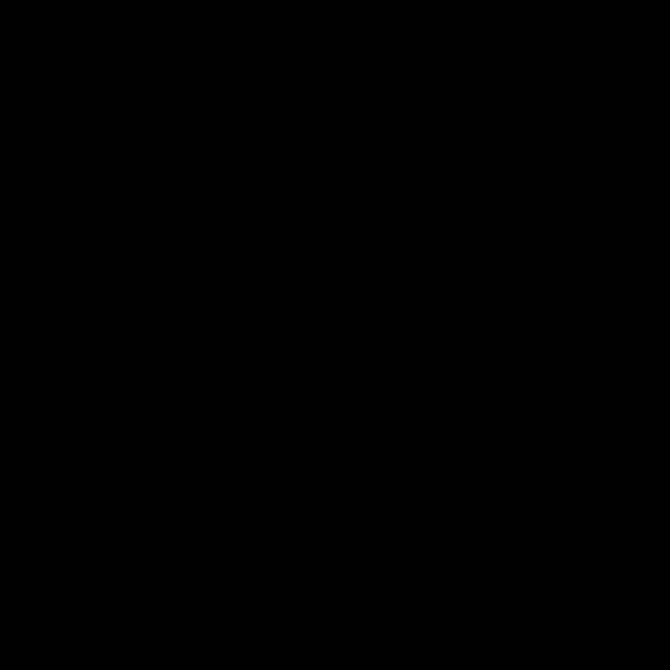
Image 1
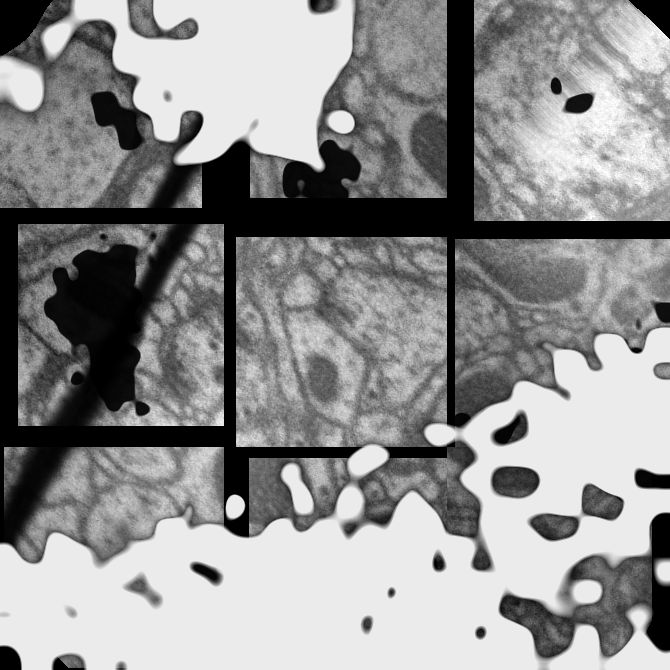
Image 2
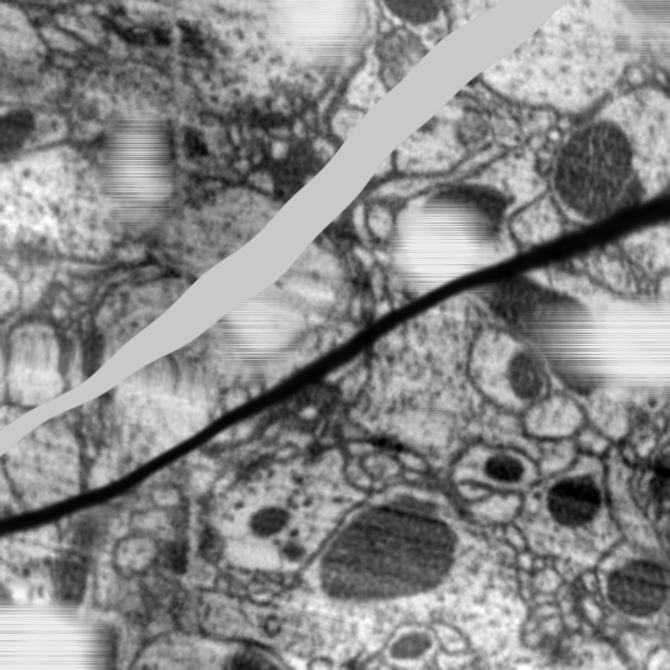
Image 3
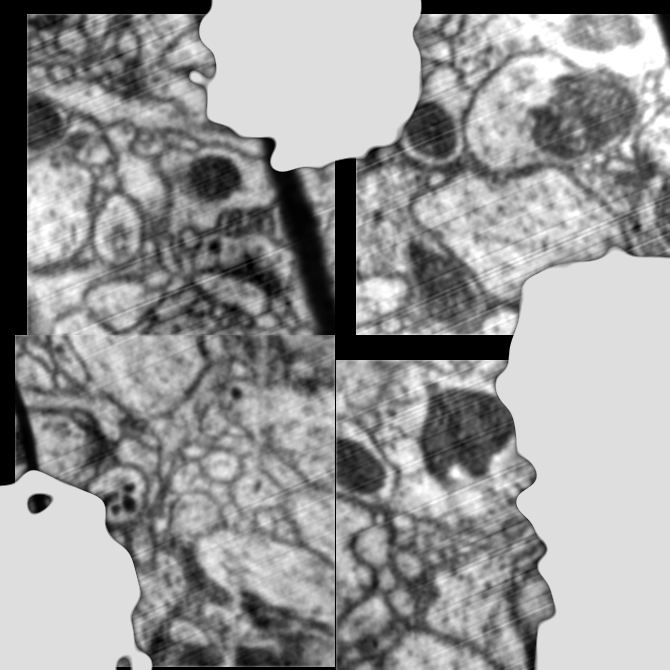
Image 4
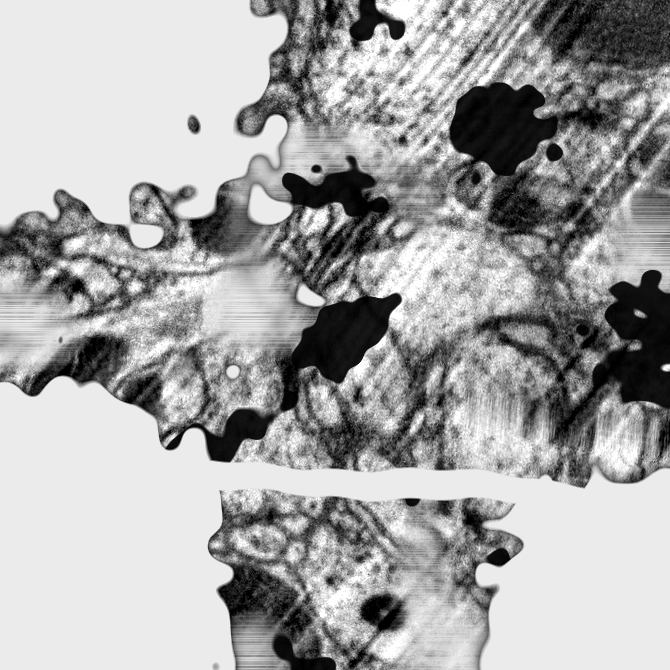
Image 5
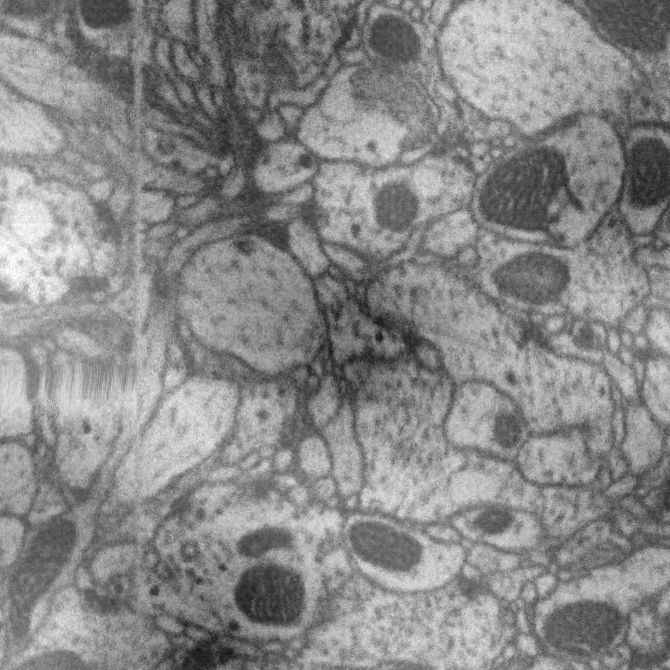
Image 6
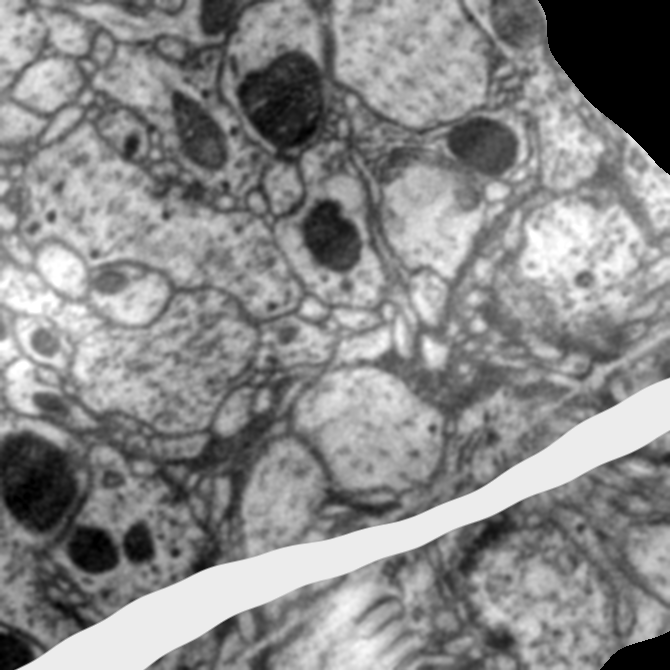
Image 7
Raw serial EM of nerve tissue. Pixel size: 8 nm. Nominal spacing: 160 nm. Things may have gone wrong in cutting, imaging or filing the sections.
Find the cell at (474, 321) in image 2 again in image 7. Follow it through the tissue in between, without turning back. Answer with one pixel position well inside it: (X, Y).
(167, 374)

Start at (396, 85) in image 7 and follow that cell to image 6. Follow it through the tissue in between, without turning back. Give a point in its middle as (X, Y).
(522, 55)

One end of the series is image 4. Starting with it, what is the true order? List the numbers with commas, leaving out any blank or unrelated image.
4, 6, 7, 3, 5, 2

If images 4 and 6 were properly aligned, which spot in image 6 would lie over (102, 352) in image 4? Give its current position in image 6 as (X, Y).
(298, 302)

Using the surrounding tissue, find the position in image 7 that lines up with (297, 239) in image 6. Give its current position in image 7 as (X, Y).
(373, 343)

